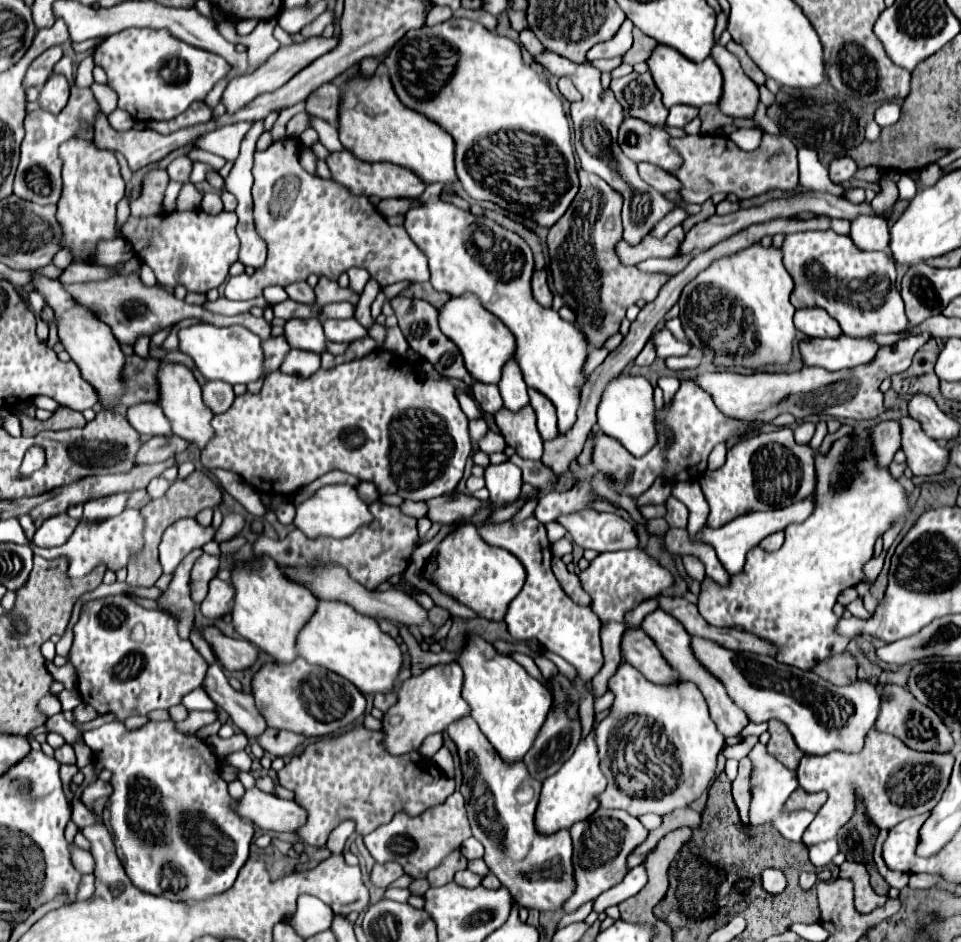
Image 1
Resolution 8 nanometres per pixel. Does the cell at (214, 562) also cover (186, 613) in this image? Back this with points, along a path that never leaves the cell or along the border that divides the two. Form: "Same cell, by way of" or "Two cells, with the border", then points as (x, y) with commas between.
Two cells, with the border (196, 605), (191, 596), (191, 572), (194, 563), (205, 553)

